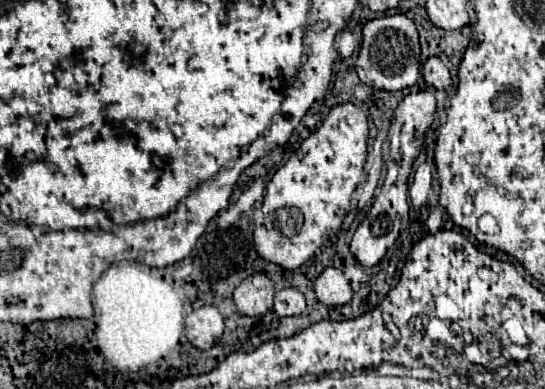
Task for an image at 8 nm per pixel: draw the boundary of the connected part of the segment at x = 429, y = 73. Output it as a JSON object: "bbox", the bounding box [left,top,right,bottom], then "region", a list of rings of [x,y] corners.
{"bbox":[423,58,451,90],"region":[[[429,58],[423,66],[423,78],[429,86],[443,90],[451,84],[451,74],[447,70],[447,66],[439,60],[439,58]]]}

